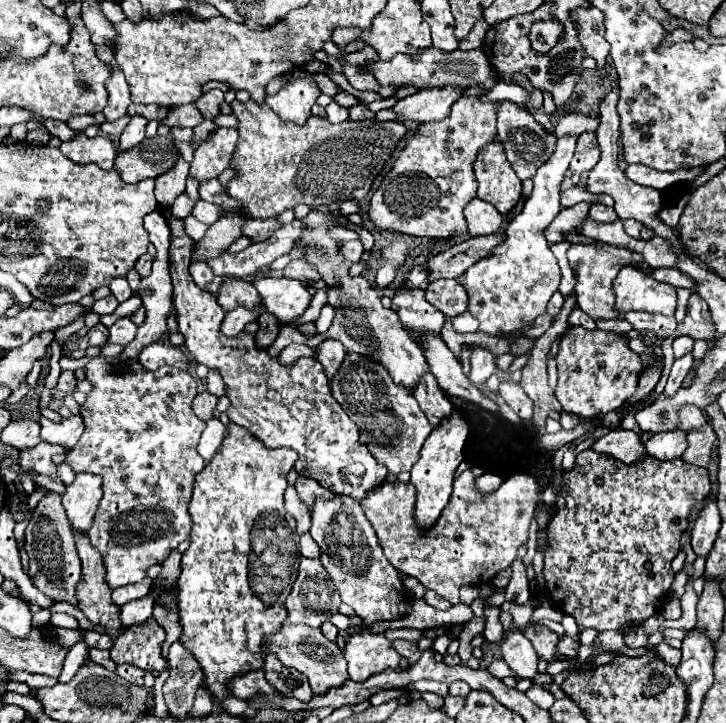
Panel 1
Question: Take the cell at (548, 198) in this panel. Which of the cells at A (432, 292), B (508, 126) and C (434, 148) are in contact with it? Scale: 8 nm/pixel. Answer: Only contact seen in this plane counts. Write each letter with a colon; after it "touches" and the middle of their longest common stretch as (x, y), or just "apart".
A: touches (465, 291)
B: touches (547, 160)
C: apart

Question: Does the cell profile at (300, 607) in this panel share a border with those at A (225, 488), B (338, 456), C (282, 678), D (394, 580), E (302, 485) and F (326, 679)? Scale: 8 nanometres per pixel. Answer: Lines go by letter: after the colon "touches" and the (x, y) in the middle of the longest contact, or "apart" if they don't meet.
A: touches (290, 590)
B: apart
C: apart
D: touches (330, 579)
E: apart
F: touches (303, 623)

